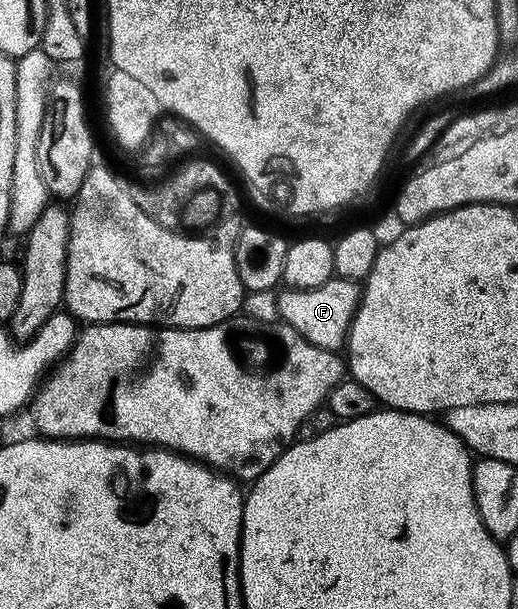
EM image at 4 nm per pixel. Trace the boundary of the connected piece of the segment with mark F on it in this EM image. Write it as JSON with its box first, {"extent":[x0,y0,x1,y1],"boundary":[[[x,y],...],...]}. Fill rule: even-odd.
{"extent":[277,278,360,352],"boundary":[[[331,278],[312,289],[283,287],[277,297],[278,320],[285,327],[296,330],[296,334],[300,334],[312,346],[338,352],[345,345],[346,335],[350,333],[358,309],[360,288],[353,280]]]}

